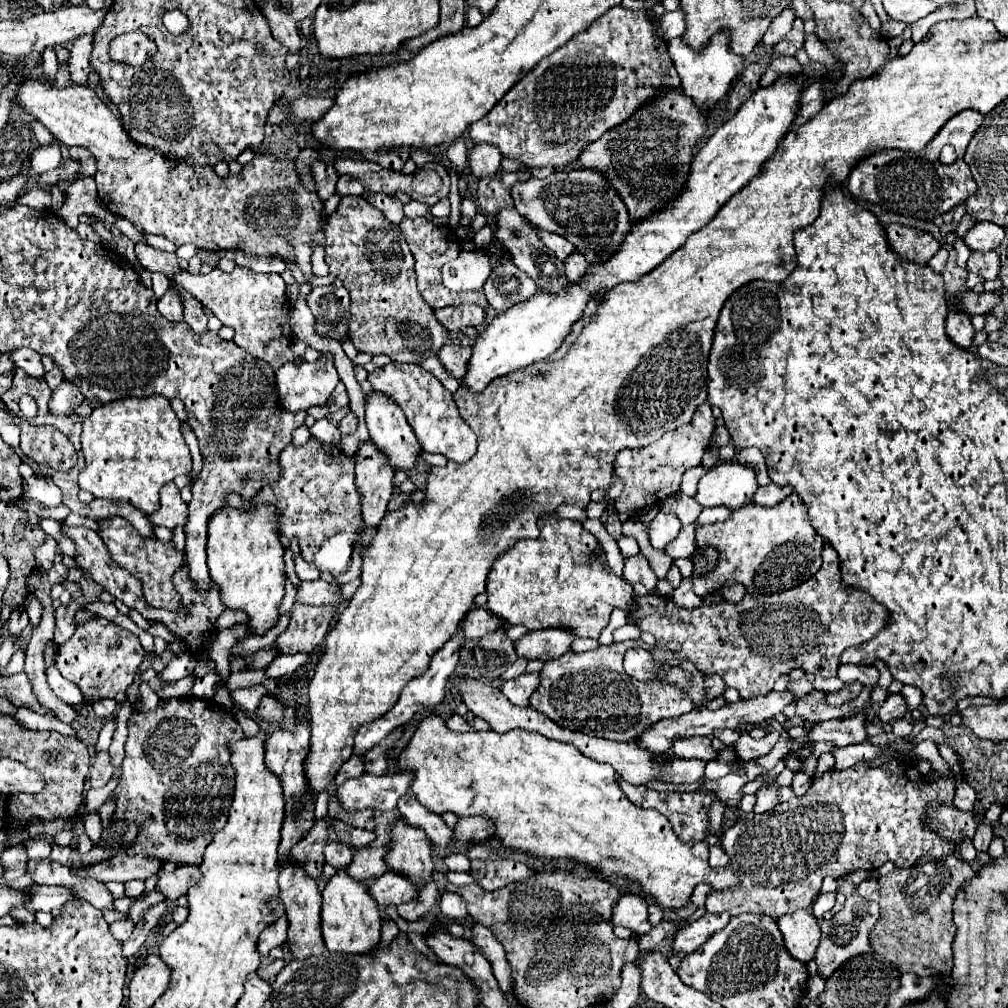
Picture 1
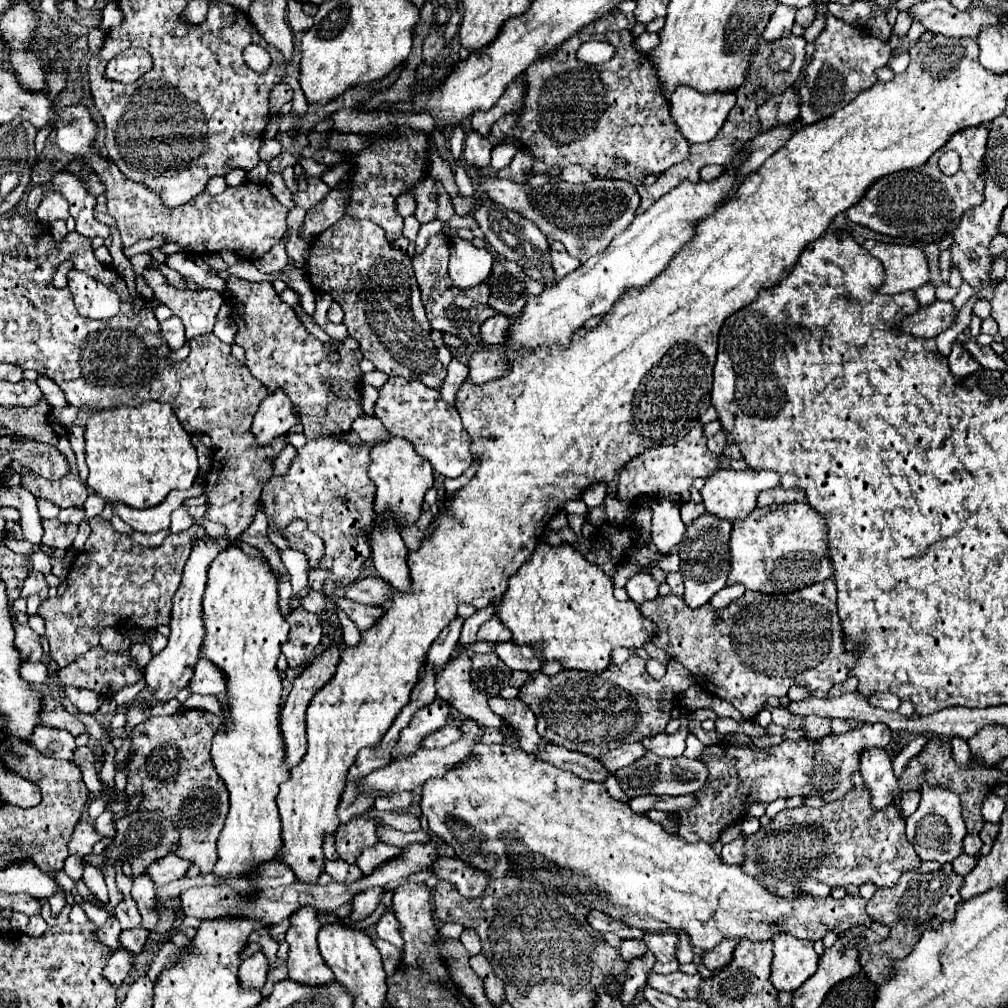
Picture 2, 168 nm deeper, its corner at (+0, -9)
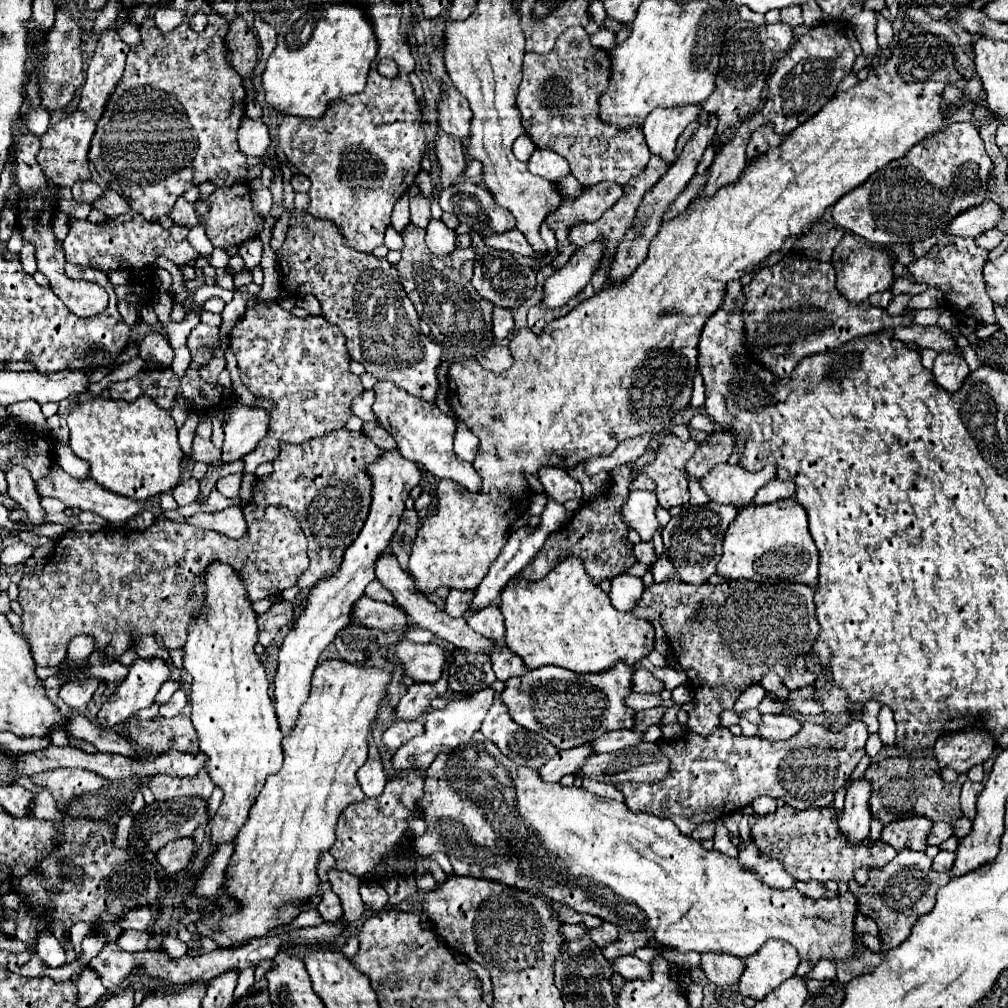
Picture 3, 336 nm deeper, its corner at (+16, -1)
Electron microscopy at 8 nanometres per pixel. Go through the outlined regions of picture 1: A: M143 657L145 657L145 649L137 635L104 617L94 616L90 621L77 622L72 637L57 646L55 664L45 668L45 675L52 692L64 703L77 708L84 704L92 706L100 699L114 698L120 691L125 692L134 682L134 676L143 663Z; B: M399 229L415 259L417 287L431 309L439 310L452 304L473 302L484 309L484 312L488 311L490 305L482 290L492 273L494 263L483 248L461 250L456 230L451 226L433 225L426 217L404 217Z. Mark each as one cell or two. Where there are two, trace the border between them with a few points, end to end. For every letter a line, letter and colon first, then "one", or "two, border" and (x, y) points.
A: two, border (55, 664), (54, 666), (57, 670), (77, 686), (85, 703)
B: two, border (460, 249), (455, 258), (440, 270), (442, 283), (453, 292), (481, 291)

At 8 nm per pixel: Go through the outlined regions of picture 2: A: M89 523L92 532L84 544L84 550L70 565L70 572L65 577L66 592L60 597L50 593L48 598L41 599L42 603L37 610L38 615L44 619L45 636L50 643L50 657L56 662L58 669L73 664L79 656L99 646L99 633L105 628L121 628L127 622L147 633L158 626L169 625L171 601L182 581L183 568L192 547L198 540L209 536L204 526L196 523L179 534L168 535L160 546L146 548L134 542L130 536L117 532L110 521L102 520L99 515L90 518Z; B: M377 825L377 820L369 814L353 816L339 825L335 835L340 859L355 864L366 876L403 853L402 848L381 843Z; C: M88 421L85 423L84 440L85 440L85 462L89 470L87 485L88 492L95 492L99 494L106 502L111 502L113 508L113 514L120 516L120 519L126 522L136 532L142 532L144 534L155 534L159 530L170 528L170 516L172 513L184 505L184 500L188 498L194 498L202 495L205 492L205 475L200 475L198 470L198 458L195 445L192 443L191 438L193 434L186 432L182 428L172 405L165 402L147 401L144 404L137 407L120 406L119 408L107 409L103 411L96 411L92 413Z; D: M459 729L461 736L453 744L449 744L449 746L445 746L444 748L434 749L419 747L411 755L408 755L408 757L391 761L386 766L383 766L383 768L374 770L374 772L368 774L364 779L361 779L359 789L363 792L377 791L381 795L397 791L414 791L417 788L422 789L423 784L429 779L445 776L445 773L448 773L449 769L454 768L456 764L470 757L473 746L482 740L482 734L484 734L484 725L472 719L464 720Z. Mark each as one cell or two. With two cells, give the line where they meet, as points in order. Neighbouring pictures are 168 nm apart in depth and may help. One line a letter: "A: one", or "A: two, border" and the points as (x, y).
A: one
B: two, border (380, 843), (373, 843), (366, 847), (360, 853), (355, 864)
C: two, border (198, 476), (188, 488), (173, 490), (152, 507), (141, 510), (126, 503), (112, 502)
D: one

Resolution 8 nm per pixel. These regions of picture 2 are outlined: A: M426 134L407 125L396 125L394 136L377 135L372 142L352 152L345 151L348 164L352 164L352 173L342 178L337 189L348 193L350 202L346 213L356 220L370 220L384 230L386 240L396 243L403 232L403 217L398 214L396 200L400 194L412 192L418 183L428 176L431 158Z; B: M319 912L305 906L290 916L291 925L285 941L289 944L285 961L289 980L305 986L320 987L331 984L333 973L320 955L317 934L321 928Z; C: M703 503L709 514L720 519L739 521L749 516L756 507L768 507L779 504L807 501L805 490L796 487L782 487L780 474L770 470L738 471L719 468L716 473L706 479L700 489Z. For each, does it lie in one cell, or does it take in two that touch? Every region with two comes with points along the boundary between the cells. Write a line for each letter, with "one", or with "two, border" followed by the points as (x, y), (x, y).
A: one
B: one
C: two, border (780, 485), (764, 489), (757, 496), (757, 506)

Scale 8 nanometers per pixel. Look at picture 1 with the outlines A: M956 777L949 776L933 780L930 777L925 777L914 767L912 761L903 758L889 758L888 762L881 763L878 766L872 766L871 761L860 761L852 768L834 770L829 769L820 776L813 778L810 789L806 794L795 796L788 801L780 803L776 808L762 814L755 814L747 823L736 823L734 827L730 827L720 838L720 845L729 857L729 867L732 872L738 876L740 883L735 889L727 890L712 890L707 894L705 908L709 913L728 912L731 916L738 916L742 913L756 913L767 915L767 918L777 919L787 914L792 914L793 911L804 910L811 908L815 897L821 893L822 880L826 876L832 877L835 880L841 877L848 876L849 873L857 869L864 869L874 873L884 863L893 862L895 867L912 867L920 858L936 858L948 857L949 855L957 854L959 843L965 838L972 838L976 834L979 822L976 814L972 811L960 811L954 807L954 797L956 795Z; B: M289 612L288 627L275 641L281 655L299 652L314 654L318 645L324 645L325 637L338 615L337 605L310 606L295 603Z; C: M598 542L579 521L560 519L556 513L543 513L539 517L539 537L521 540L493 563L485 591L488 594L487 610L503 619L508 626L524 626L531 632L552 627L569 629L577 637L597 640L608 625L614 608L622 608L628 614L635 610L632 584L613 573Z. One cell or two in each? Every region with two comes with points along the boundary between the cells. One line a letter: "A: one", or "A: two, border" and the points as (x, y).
A: two, border (953, 807), (933, 802), (929, 806), (924, 823), (957, 845)
B: one
C: one

